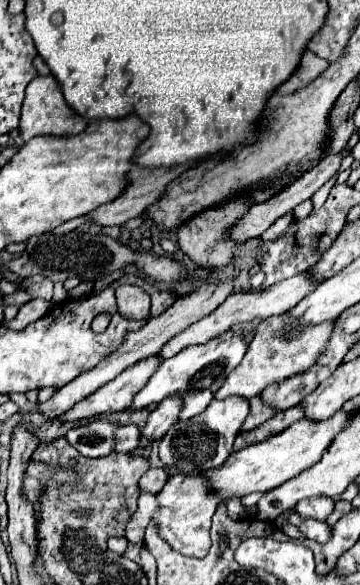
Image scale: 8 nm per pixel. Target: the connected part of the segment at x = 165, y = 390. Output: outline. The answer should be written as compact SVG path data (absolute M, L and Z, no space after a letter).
M231 330L227 334L223 334L223 336L219 336L219 338L213 338L207 344L187 346L177 356L161 362L161 366L155 370L155 374L147 380L145 388L141 388L133 396L127 410L151 408L151 404L155 406L155 404L159 404L161 400L165 400L169 396L179 396L183 400L183 408L179 412L179 418L181 420L193 418L195 414L199 414L199 412L203 412L207 408L207 404L215 396L215 390L219 390L219 386L223 384L227 374L243 360L245 350L247 350L245 338L241 338L239 334L235 334Z

